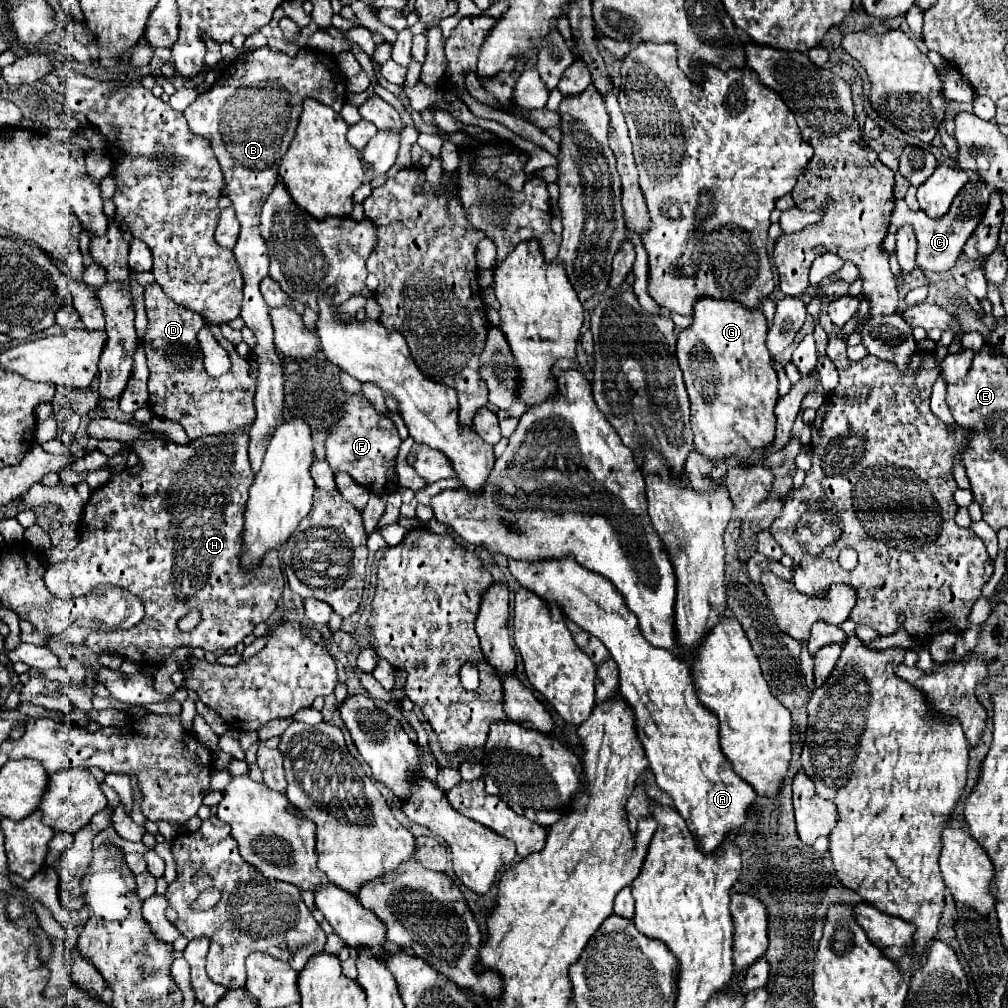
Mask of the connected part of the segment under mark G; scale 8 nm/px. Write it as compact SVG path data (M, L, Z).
M699 299L693 313L693 325L683 329L677 339L677 359L683 371L685 387L691 401L691 427L695 435L695 451L709 461L735 461L737 465L761 465L767 457L767 447L775 439L775 403L777 403L777 373L771 353L765 345L767 319L755 309L749 311L735 301Z

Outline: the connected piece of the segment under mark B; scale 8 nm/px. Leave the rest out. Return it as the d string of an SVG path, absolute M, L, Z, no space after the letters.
M261 47L255 51L245 51L241 53L235 61L231 61L223 75L215 81L215 85L201 93L197 97L197 101L193 101L185 111L185 119L189 123L189 127L193 129L193 133L203 135L211 141L215 157L221 165L223 177L225 177L225 189L223 195L227 195L233 201L233 207L237 211L237 219L241 223L241 233L237 239L237 245L233 249L241 271L243 271L243 279L245 279L245 287L243 287L243 309L241 309L241 317L245 321L245 325L255 333L257 337L257 347L253 349L257 353L257 357L261 357L261 369L259 369L259 381L257 381L257 391L255 391L255 409L257 409L257 417L249 429L251 435L251 445L249 445L249 461L251 461L251 469L253 473L257 473L261 469L263 463L263 455L267 449L267 443L271 439L271 433L283 425L283 365L277 357L275 345L273 345L273 327L269 325L269 309L267 303L263 301L261 293L259 293L259 283L261 279L267 275L269 271L269 257L267 257L267 247L265 247L265 239L259 233L259 213L261 207L265 203L265 199L271 195L273 187L277 185L277 165L281 161L281 157L285 155L289 143L295 137L295 129L299 125L299 117L303 111L303 99L313 97L323 105L329 105L333 111L341 111L343 103L345 103L345 75L341 73L335 57L331 55L323 55L311 49L299 49L297 55L289 57L287 53L269 49L269 47Z

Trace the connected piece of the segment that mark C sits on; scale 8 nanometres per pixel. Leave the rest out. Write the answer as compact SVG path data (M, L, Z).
M969 181L963 185L963 189L953 199L953 205L941 221L933 221L931 217L925 217L925 213L917 213L917 227L919 227L919 253L917 253L917 265L925 271L947 271L955 265L959 253L963 251L965 241L969 239L969 233L977 227L977 221L981 221L981 213L985 213L985 205L989 201L989 187L983 181Z

